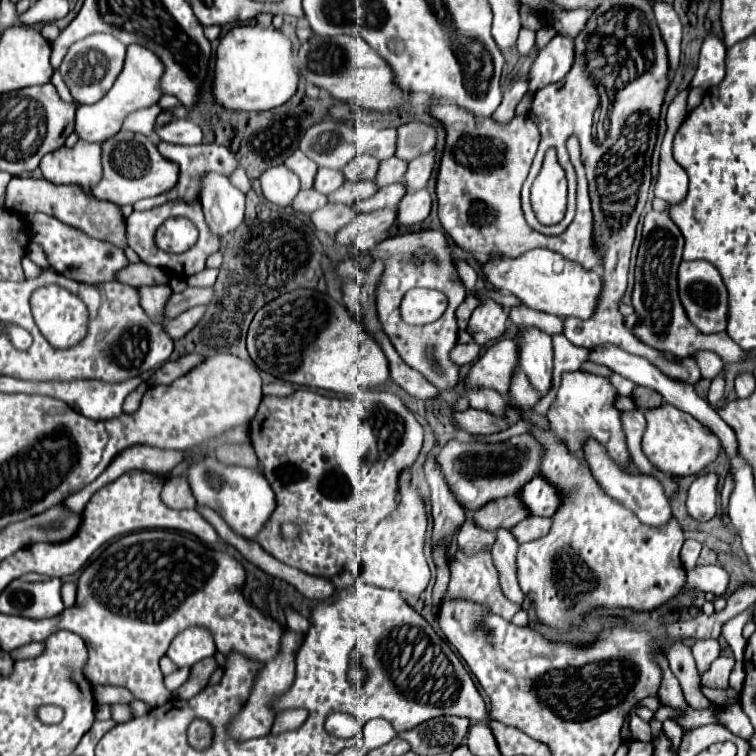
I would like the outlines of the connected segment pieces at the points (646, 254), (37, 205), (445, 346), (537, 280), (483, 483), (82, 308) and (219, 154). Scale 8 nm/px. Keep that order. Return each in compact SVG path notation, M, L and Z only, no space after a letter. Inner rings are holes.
M649 211L643 221L643 239L635 267L633 307L635 315L639 317L639 323L633 329L633 333L653 349L673 353L675 357L687 357L697 351L709 349L715 351L724 363L741 361L743 349L735 345L735 341L731 341L725 331L715 335L705 335L687 319L687 313L683 311L677 291L677 267L681 263L681 253L683 253L683 235L679 227L669 219L669 215Z
M13 177L7 187L7 209L11 211L23 211L23 213L47 213L85 235L91 235L93 239L111 243L119 249L127 247L127 227L121 209L115 203L99 201L95 195L85 193L79 185L53 185L45 179L33 179L33 177Z
M433 229L401 233L401 235L395 235L395 237L389 237L389 239L381 241L373 249L369 249L367 255L371 259L381 259L383 261L383 273L379 277L379 283L377 283L375 303L377 303L379 323L381 323L385 335L389 337L389 341L393 343L395 351L401 355L401 359L409 367L419 371L439 391L457 387L457 383L459 383L459 365L451 363L449 353L451 353L451 347L455 347L455 343L457 343L459 327L457 327L455 311L461 305L461 301L465 299L465 293L463 293L463 281L457 273L455 253L451 251L451 247L447 243L447 235L443 231L433 231ZM413 287L427 287L427 289L437 289L437 291L445 293L449 307L445 309L443 317L439 317L435 323L429 323L429 325L409 325L409 323L405 323L401 319L399 305L401 305L403 295ZM429 343L435 345L435 357L439 359L439 363L443 367L443 375L433 373L429 369L429 363L423 357L423 345L429 345Z
M543 247L531 249L517 259L497 257L491 263L485 263L483 271L493 287L513 293L515 297L521 299L523 305L531 309L549 315L559 315L561 319L589 319L595 313L599 295L603 291L603 277L597 271L585 271L583 267L569 263L563 255Z
M523 433L517 437L511 437L503 443L479 443L479 441L449 441L437 455L439 465L443 467L443 475L447 479L447 485L451 493L455 493L457 501L469 509L475 511L483 507L489 501L517 495L519 487L527 483L527 479L533 479L535 475L541 475L539 463L543 461L543 447L531 433Z
M45 285L41 289L37 289L31 295L31 309L35 315L35 323L39 327L39 331L43 333L43 337L57 349L66 349L75 347L81 343L81 339L87 335L87 324L89 320L89 311L87 305L73 295L71 291L63 289L63 287L55 287L55 285Z
M159 143L157 145L159 153L169 159L169 161L175 161L179 165L179 181L177 185L167 191L167 193L161 193L157 197L151 197L151 199L141 199L137 201L133 207L135 209L153 209L157 205L163 205L167 201L173 201L173 199L185 199L185 201L195 201L197 195L199 195L199 175L205 173L205 171L217 171L217 173L223 173L223 175L231 175L231 171L237 167L237 159L233 157L233 153L223 147L223 145L217 145L217 143L201 143L201 145L171 145L171 143Z

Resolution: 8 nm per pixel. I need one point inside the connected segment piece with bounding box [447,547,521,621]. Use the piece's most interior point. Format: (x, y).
(473, 577)

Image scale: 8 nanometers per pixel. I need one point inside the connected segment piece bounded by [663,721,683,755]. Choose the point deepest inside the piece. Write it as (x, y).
(672, 732)

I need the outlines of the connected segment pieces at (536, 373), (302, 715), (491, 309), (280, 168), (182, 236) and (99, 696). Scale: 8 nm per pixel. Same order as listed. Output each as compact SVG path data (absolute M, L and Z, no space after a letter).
M527 329L519 339L519 365L525 371L531 387L539 391L539 397L547 395L553 375L551 337L537 329Z
M293 709L293 711L285 711L279 715L279 719L275 721L271 733L279 733L279 731L289 731L289 729L297 729L301 727L301 723L305 723L307 719L307 711L305 709Z
M483 297L479 307L475 307L467 329L479 345L485 345L487 341L495 341L503 335L505 323L507 323L507 311L497 301Z
M277 165L277 167L271 167L267 169L263 175L261 175L261 189L263 189L263 195L279 205L279 207L287 207L293 203L295 195L299 193L301 189L301 183L299 183L299 177L285 165Z
M175 217L167 219L155 235L157 247L169 253L183 253L195 245L195 239L199 237L199 229L191 219L187 217Z
M97 685L97 687L93 687L93 695L95 695L97 703L109 703L109 705L113 705L113 703L129 705L129 703L135 701L133 695L129 695L127 689L111 687L111 685Z

